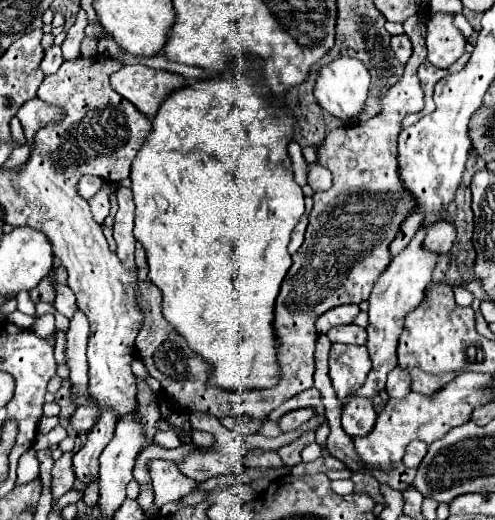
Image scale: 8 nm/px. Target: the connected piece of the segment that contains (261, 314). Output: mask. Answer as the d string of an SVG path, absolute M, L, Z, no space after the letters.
M232 65L222 79L206 79L196 81L194 85L188 85L184 89L174 91L160 107L158 115L152 119L152 133L146 139L146 145L138 151L130 179L132 179L132 193L136 201L136 215L134 215L134 237L140 241L146 249L148 257L148 279L154 283L162 293L162 315L164 319L174 327L176 333L180 333L188 347L196 351L208 365L210 365L210 377L208 387L226 389L226 391L248 391L248 389L268 389L274 387L280 381L280 365L278 365L278 341L276 331L272 329L272 317L274 317L274 301L278 297L282 279L286 277L292 259L288 253L288 241L290 233L296 227L298 219L304 213L304 195L300 185L294 183L294 175L290 169L290 157L288 157L288 141L294 133L294 119L290 113L284 113L282 101L274 99L276 103L268 103L268 99L274 99L268 91L268 87L262 83L262 77L258 71Z

